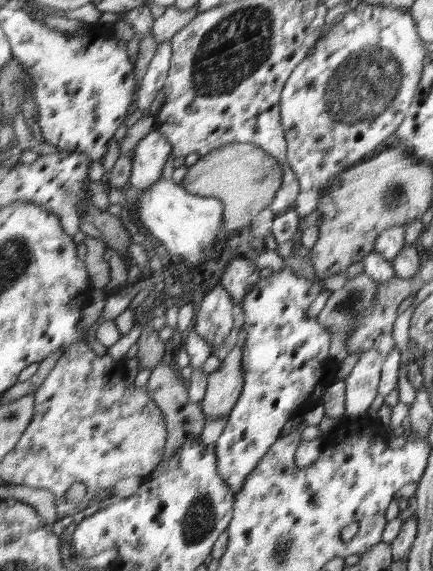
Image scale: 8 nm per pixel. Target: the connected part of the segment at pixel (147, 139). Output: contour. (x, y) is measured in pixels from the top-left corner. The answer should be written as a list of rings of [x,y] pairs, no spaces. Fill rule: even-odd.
[[[156,128],[148,133],[133,150],[129,186],[139,192],[150,188],[162,178],[163,166],[171,154],[171,144]]]

